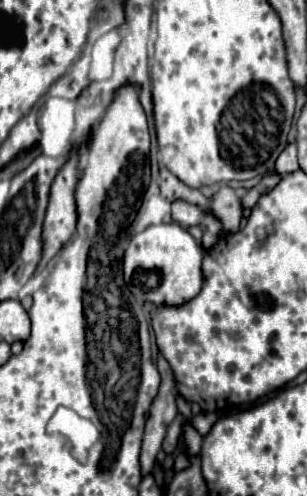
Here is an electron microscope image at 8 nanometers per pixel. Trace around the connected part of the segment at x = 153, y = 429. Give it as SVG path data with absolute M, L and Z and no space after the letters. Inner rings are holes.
M158 354L156 360L158 372L162 376L160 390L150 406L150 416L146 420L146 432L144 432L144 442L142 442L142 454L140 454L140 464L142 464L142 474L150 474L154 468L156 454L162 448L162 440L166 436L168 424L176 418L176 382L174 382L174 372L166 358Z

